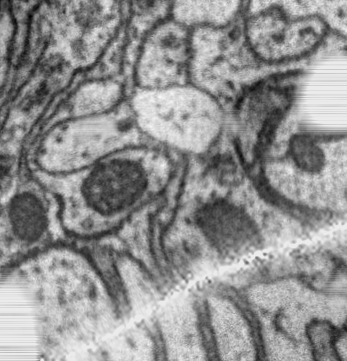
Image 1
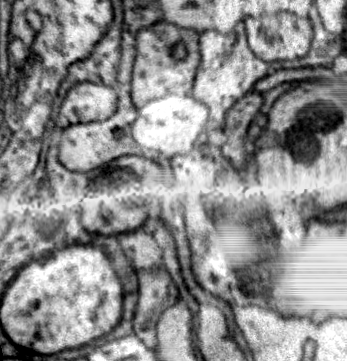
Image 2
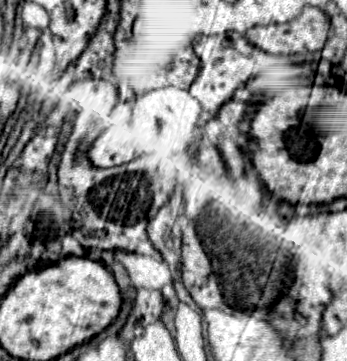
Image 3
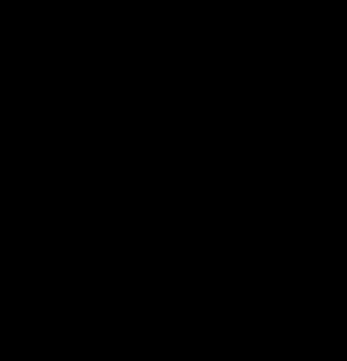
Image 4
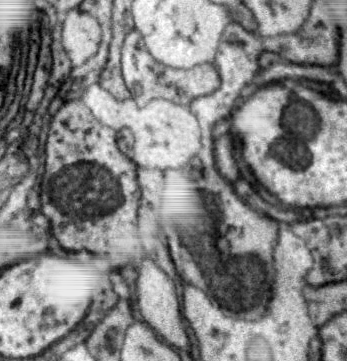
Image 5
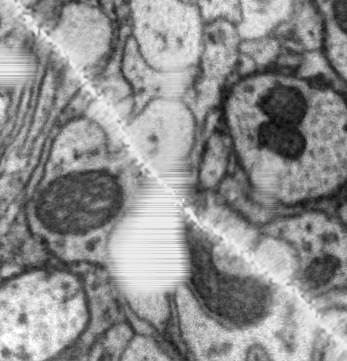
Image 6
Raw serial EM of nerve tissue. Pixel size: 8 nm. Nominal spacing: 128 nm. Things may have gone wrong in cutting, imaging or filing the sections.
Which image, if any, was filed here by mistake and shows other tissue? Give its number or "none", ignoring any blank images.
none

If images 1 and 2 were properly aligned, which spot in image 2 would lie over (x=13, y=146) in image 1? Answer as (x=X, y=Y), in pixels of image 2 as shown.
(x=29, y=142)

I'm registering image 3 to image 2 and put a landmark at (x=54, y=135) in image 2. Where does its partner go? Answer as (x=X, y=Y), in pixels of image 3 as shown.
(x=68, y=143)

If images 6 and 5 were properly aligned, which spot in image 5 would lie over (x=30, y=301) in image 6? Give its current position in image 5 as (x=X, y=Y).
(x=24, y=292)

